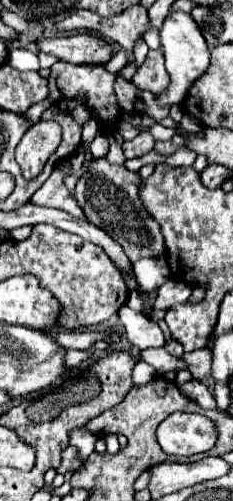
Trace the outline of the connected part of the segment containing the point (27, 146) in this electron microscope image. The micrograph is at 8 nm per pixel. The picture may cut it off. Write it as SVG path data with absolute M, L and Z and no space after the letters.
M53 121L33 124L17 145L17 163L27 177L35 177L61 142L61 126Z

